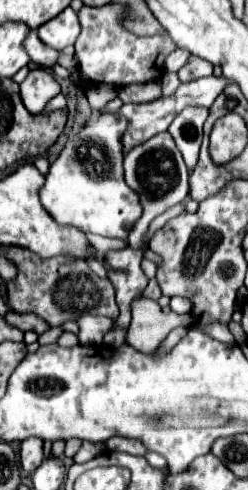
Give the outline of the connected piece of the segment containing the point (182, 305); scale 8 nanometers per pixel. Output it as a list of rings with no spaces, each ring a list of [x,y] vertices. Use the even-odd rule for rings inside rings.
[[[174,296],[170,299],[170,308],[172,311],[178,313],[178,314],[185,314],[190,312],[191,310],[191,304],[190,302],[183,297]]]

